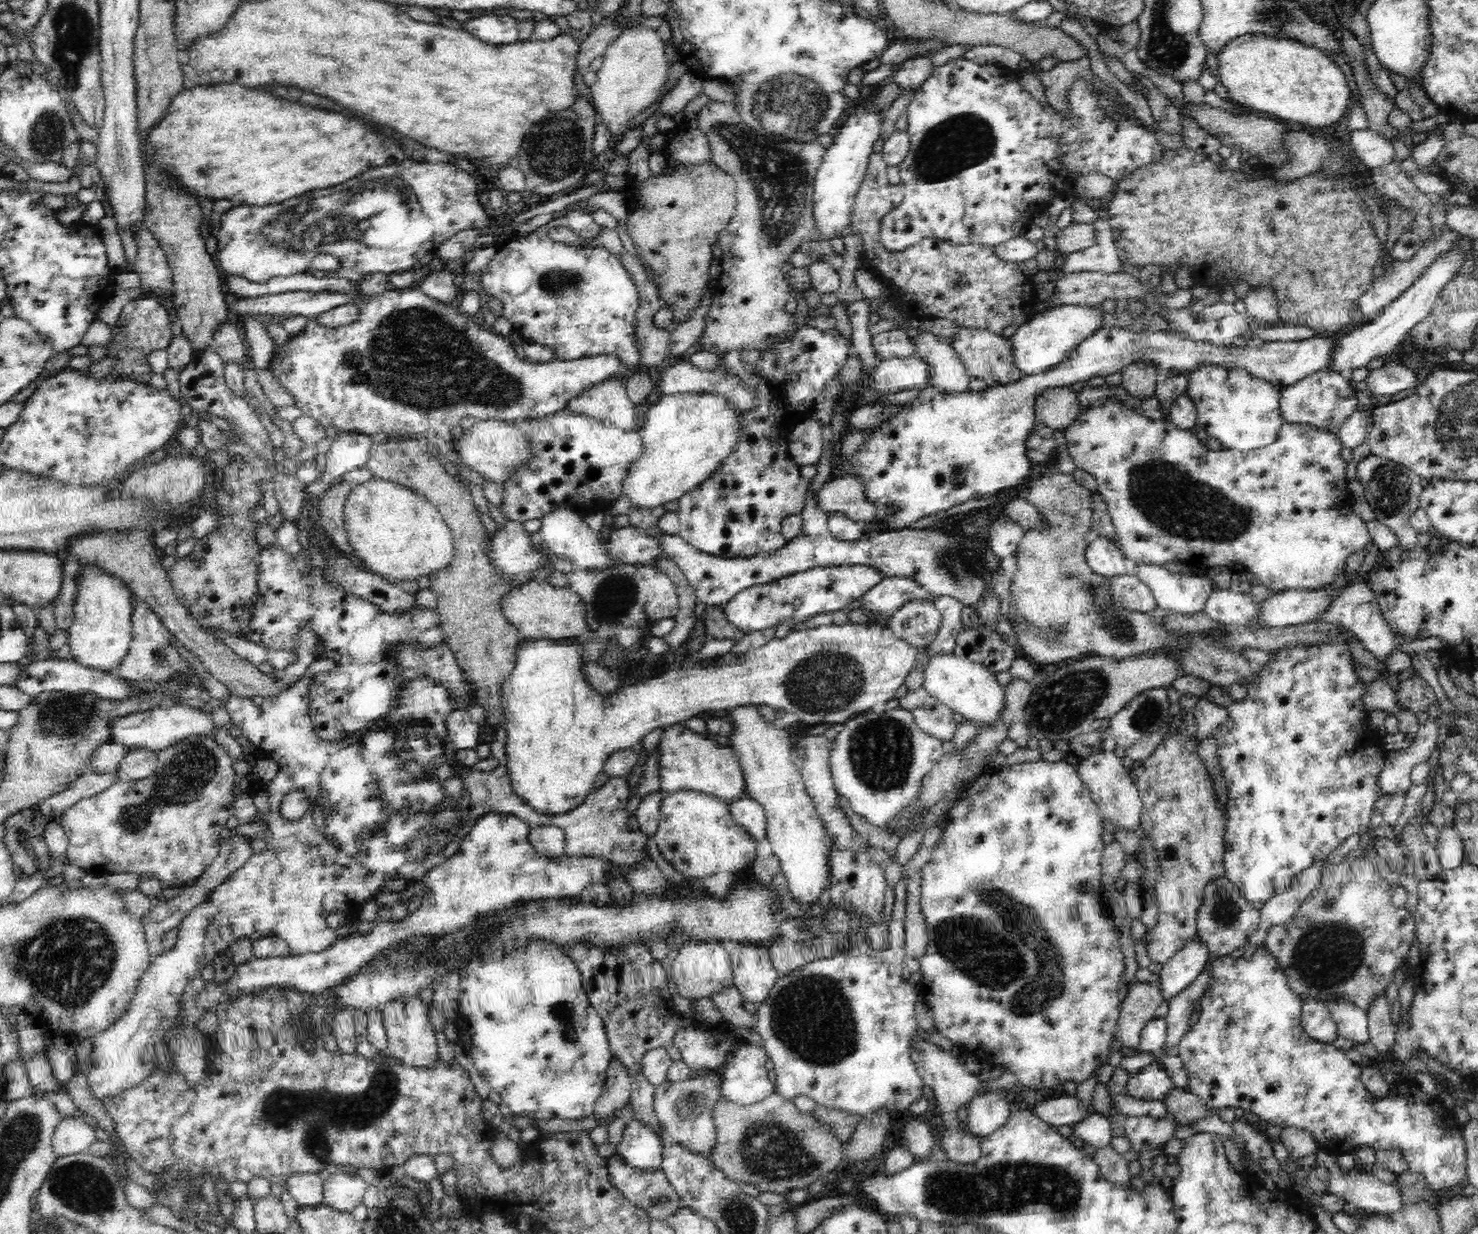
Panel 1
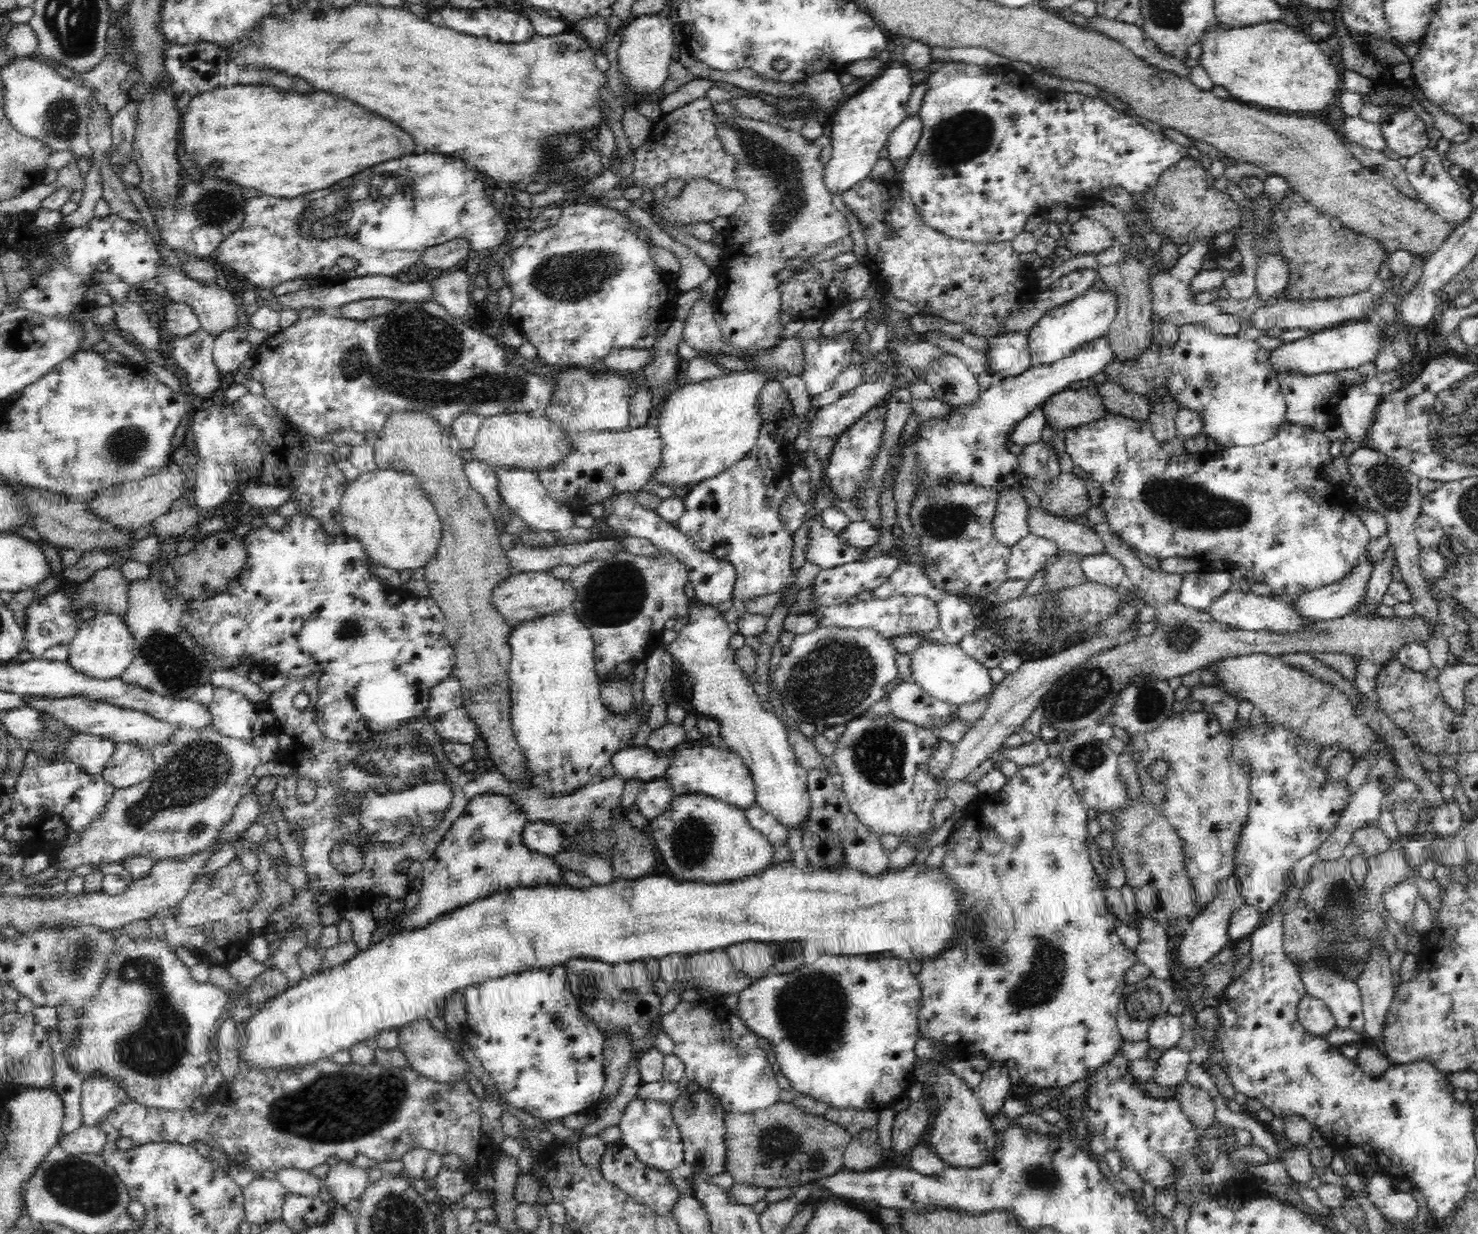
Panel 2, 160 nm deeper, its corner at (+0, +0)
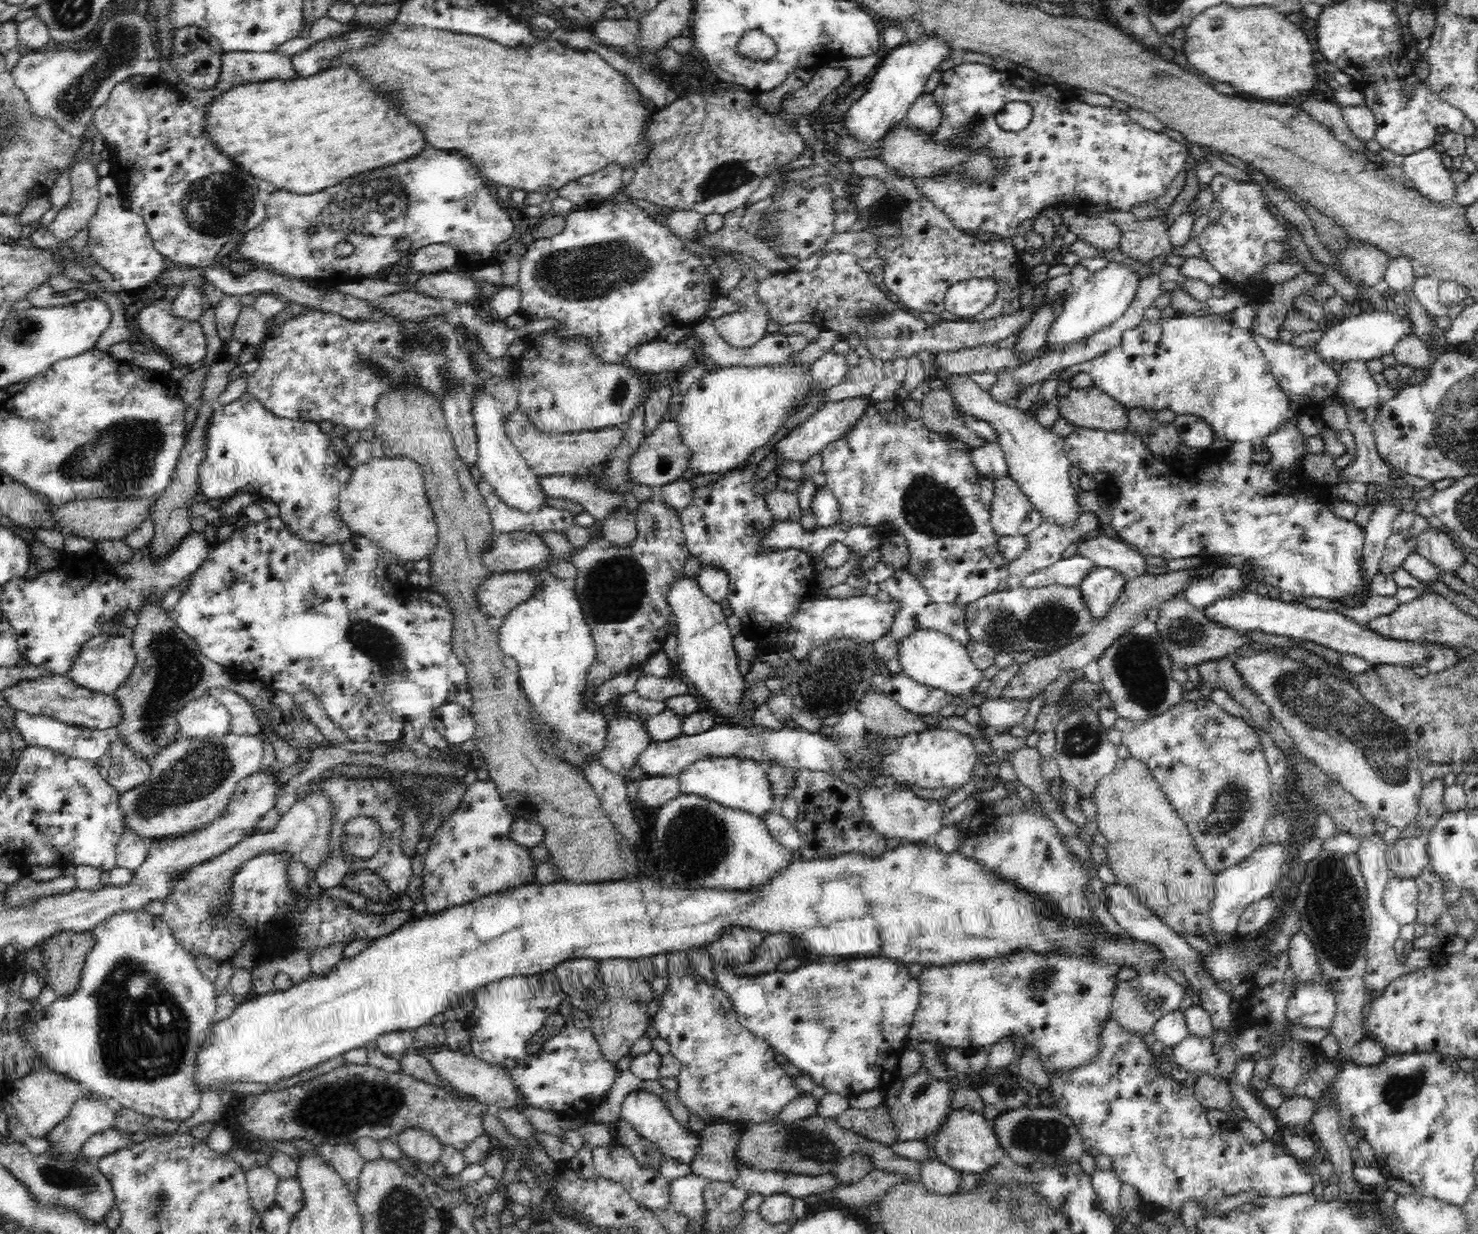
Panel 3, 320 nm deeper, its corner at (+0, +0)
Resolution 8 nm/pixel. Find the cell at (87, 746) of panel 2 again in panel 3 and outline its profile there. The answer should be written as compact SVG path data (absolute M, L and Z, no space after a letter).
M16 710L11 720L14 721L16 731L27 745L55 750L67 758L97 762L108 752L113 742L110 730L80 729L78 726L68 726L44 715L26 714L26 711L22 710Z

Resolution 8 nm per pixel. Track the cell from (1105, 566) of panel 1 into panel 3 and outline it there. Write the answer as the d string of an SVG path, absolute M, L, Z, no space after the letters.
M1092 567L1083 575L1079 589L1084 595L1094 621L1103 617L1122 594L1127 578L1113 567Z

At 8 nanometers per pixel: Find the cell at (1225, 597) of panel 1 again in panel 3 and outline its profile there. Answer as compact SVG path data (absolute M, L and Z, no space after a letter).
M1243 590L1230 598L1212 602L1203 608L1203 611L1212 622L1217 622L1229 629L1242 632L1258 630L1266 634L1296 638L1300 641L1312 641L1342 654L1360 656L1372 665L1396 663L1412 667L1414 664L1421 664L1428 669L1429 673L1438 674L1458 664L1458 651L1454 647L1436 644L1407 644L1406 641L1387 640L1386 637L1378 636L1378 633L1371 632L1370 629L1358 624L1352 618L1336 611L1308 607L1301 600L1294 603L1282 602L1273 595L1260 596Z

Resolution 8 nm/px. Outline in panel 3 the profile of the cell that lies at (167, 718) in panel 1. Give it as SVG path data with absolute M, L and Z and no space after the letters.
M65 675L24 679L10 688L1 690L1 693L7 705L15 711L22 710L26 711L26 714L44 715L64 722L68 726L78 726L80 729L113 731L125 722L124 711L113 695L84 688Z

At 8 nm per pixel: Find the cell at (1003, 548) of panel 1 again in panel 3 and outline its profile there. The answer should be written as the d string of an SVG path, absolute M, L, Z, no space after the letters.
M1012 477L993 481L994 496L990 505L990 520L998 536L1028 535L1043 521L1039 510L1023 494Z

